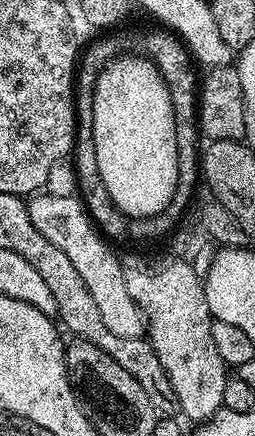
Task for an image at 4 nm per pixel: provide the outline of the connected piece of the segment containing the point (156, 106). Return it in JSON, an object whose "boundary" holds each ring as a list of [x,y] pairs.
{"boundary":[[[117,56],[108,63],[90,90],[94,152],[100,173],[100,185],[106,188],[110,200],[123,214],[132,218],[149,218],[161,214],[170,204],[180,182],[178,172],[178,140],[176,139],[176,112],[172,106],[174,95],[168,89],[165,75],[143,56]]]}

